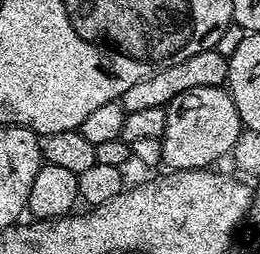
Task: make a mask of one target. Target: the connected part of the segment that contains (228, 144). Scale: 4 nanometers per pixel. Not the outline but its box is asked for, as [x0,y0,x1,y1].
[162,86,244,170]

